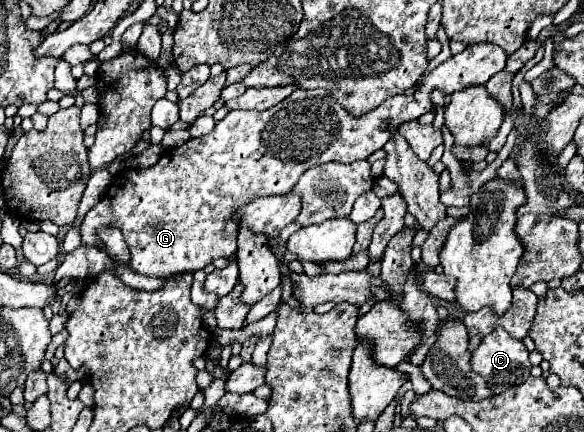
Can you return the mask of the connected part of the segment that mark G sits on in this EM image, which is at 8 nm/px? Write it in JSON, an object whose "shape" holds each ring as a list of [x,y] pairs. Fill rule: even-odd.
{"shape":[[[479,43],[467,47],[463,53],[453,55],[445,63],[435,67],[423,81],[421,89],[417,89],[413,95],[389,97],[389,101],[363,117],[351,117],[325,89],[295,89],[289,97],[285,97],[285,101],[277,103],[267,111],[229,111],[225,119],[215,123],[215,129],[209,135],[189,139],[185,145],[175,149],[165,149],[165,153],[153,167],[125,167],[123,171],[119,171],[105,197],[85,215],[81,223],[81,245],[103,249],[97,237],[97,229],[117,227],[121,229],[129,247],[129,267],[135,273],[163,279],[181,273],[195,273],[197,269],[213,263],[213,259],[231,257],[237,251],[237,227],[233,227],[233,213],[241,205],[247,205],[249,201],[265,195],[289,193],[309,167],[329,161],[353,163],[357,159],[367,159],[373,151],[383,149],[385,141],[389,141],[389,137],[393,135],[391,129],[381,129],[381,121],[389,121],[393,129],[399,129],[401,123],[417,119],[419,115],[431,111],[433,103],[429,99],[429,93],[433,89],[441,89],[443,93],[455,93],[467,87],[485,85],[491,75],[503,71],[505,61],[507,55],[493,43]]]}

